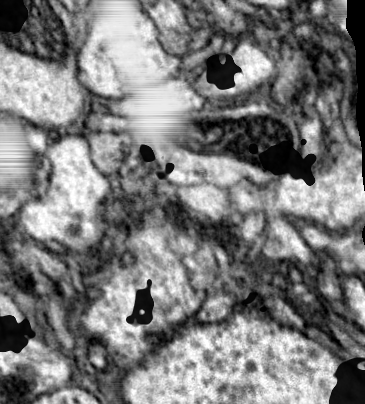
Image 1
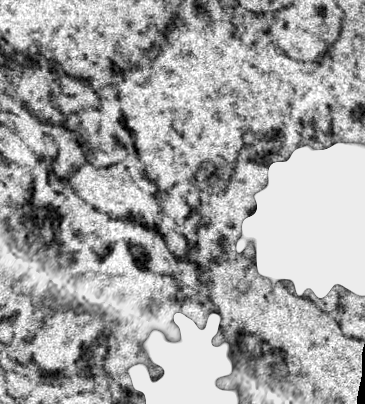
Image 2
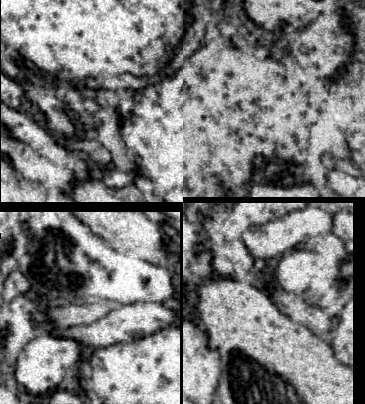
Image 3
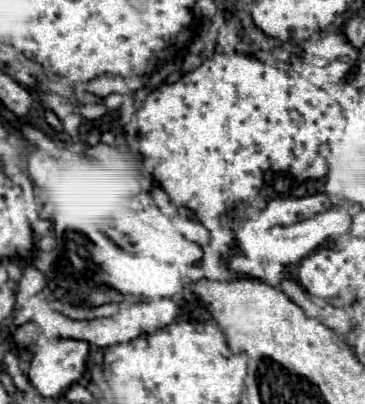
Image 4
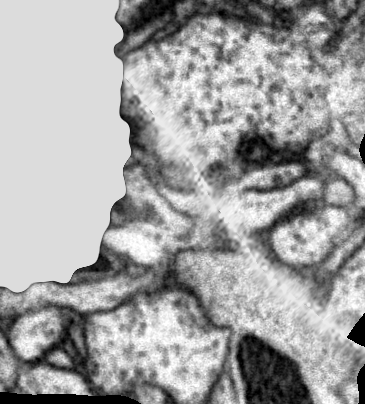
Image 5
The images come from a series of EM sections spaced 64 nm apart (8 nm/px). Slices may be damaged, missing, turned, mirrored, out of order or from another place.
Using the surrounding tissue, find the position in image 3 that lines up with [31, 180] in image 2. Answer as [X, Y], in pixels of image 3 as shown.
[44, 196]

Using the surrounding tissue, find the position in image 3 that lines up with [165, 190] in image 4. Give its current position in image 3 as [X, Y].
[154, 184]

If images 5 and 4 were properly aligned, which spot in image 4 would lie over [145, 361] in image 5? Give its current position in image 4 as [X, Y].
[165, 392]

